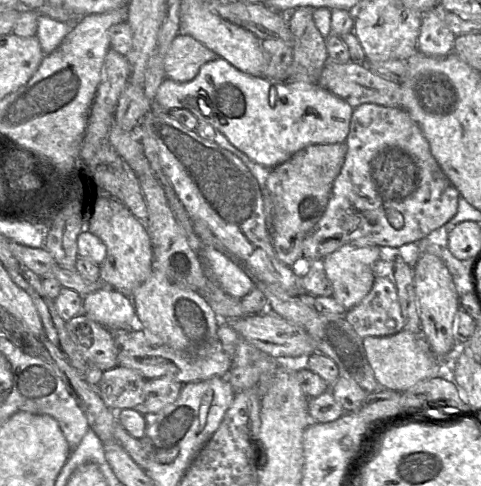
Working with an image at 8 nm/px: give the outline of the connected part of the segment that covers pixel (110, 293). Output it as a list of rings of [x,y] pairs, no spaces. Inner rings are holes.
[[[111,287],[84,296],[82,312],[110,330],[142,327],[132,299]]]

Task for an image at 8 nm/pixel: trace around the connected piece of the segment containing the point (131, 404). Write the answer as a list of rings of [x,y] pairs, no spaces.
[[[125,366],[102,373],[97,389],[105,405],[114,412],[134,409],[145,400],[146,379]]]

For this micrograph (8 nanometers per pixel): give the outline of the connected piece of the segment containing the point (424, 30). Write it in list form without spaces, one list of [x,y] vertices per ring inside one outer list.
[[[440,6],[421,15],[418,50],[427,56],[446,56],[453,52],[455,35],[444,22],[445,11]]]

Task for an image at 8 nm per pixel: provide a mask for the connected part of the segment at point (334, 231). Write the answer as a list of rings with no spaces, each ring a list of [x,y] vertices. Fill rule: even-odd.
[[[372,103],[355,107],[345,144],[345,161],[324,214],[303,241],[303,257],[318,262],[346,244],[376,245],[386,254],[395,254],[407,244],[417,244],[456,214],[460,193],[433,157],[419,125],[403,108]],[[386,209],[403,215],[401,228],[391,226]]]

